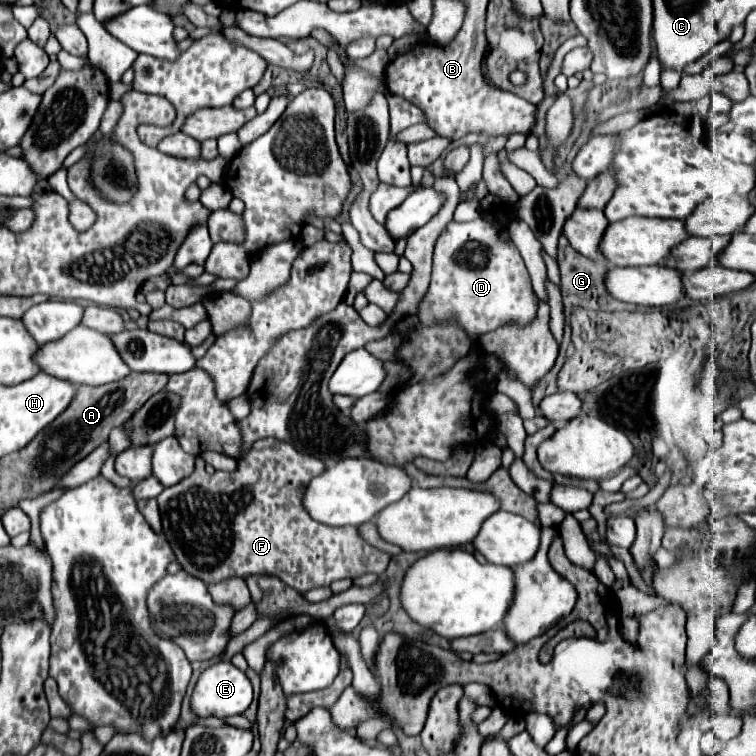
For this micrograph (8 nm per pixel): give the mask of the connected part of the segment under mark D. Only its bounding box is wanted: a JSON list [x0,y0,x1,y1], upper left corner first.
[417,220,537,338]

